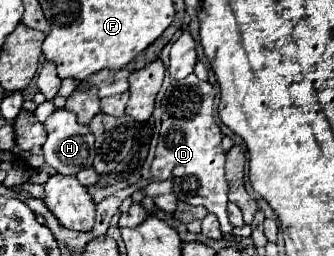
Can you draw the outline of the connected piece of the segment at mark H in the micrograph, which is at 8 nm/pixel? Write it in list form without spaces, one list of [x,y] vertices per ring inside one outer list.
[[[58,109],[46,123],[48,139],[42,145],[46,163],[62,175],[78,175],[82,169],[92,167],[94,135],[86,125],[76,121],[76,115]]]

